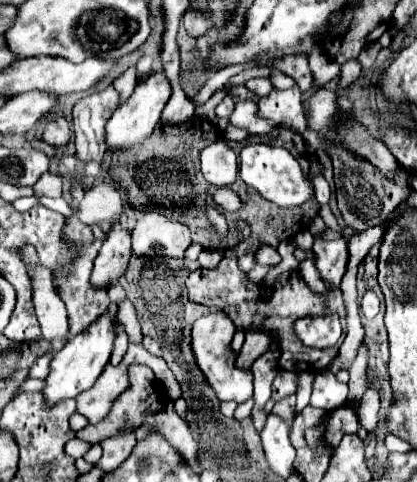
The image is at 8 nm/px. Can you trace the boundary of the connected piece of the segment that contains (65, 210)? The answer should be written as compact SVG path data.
M42 196L42 197L38 197L38 199L42 205L44 205L45 207L47 207L53 211L58 211L65 218L71 216L71 214L72 214L72 210L70 208L70 206L63 198L51 199L51 198L46 198L46 197Z

